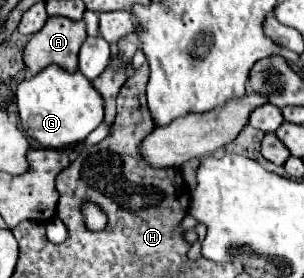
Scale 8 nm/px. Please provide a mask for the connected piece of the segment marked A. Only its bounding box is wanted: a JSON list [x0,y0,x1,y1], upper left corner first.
[23,16,87,74]

